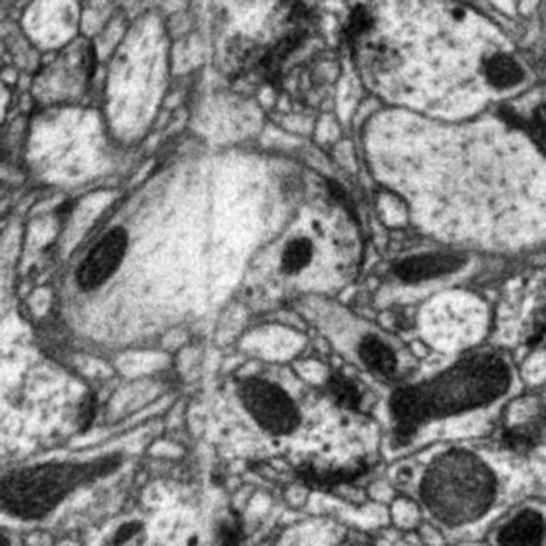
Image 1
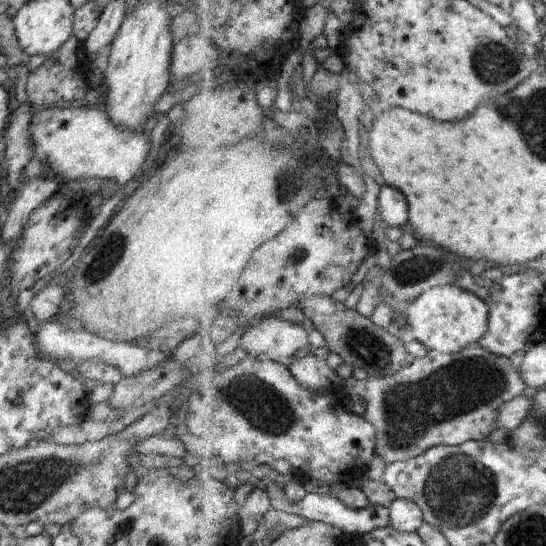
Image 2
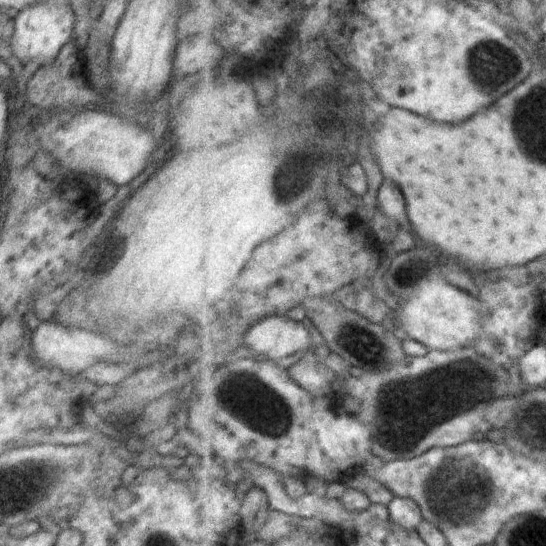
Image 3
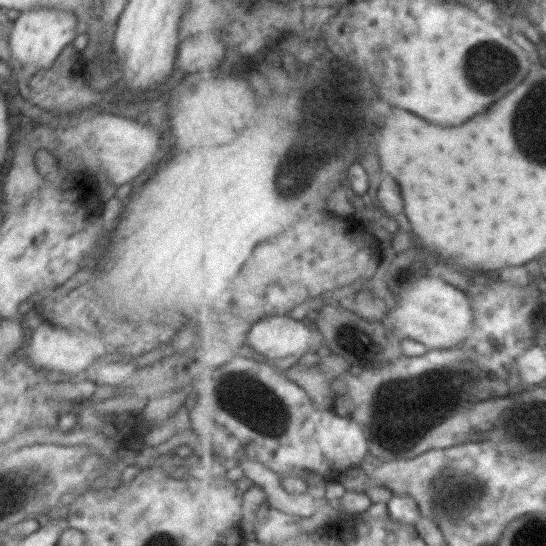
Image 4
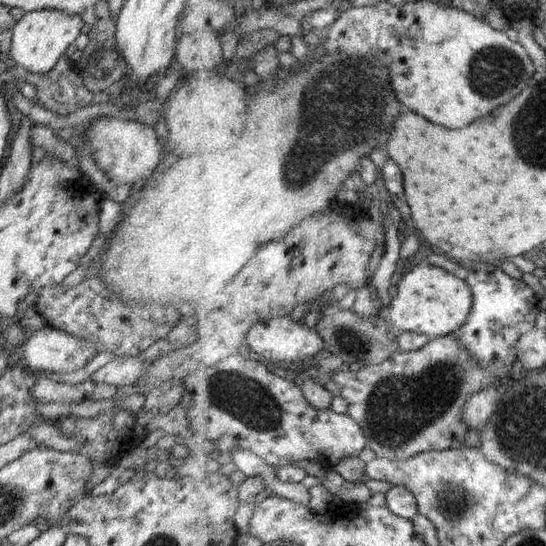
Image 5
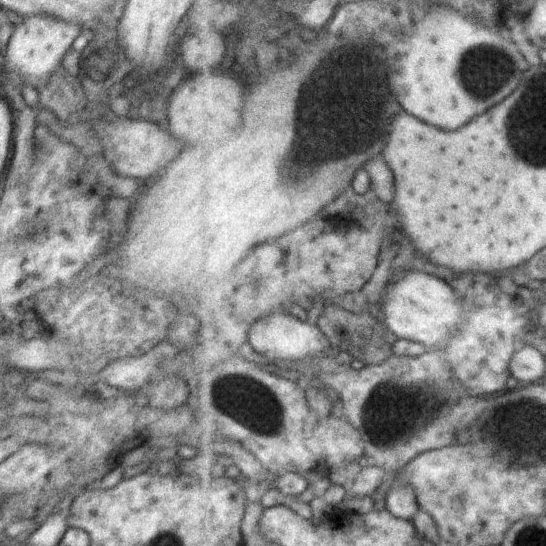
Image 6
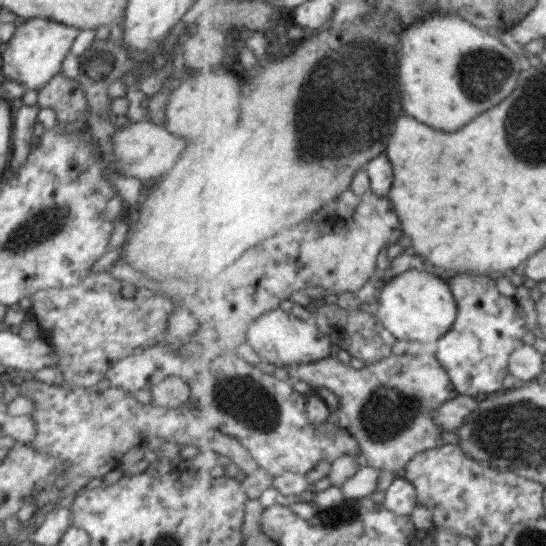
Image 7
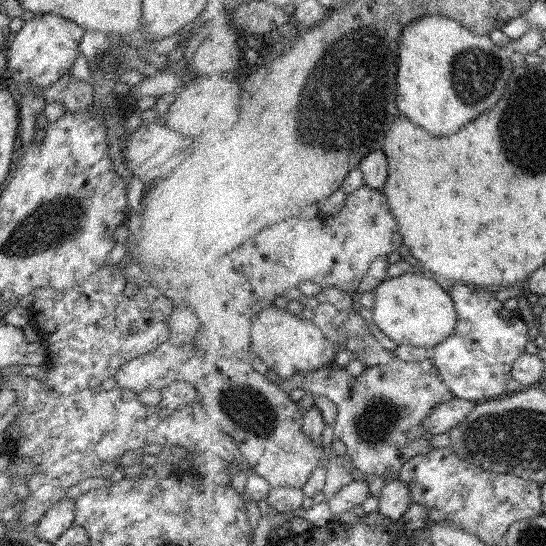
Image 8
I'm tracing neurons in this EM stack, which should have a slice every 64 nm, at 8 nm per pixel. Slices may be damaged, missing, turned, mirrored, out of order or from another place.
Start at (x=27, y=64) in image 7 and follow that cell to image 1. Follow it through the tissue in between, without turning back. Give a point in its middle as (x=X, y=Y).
(x=53, y=21)

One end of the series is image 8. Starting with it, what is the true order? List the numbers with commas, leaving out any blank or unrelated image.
8, 7, 6, 5, 4, 3, 2, 1

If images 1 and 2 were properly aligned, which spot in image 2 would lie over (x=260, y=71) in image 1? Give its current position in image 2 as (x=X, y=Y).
(x=262, y=73)

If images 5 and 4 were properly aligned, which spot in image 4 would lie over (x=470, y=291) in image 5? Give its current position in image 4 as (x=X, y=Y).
(x=468, y=305)

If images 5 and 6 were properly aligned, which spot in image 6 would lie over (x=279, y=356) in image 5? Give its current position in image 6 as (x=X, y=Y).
(x=282, y=355)

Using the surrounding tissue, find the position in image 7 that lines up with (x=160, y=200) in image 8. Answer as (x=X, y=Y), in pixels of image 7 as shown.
(x=163, y=203)

